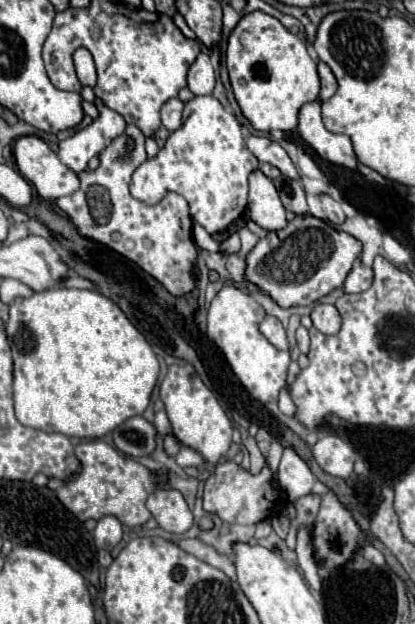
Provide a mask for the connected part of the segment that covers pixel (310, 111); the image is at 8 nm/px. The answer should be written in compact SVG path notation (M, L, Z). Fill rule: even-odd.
M307 102L299 110L297 130L301 138L327 162L355 170L357 156L353 144L347 136L333 134L323 126L321 120L321 102Z

